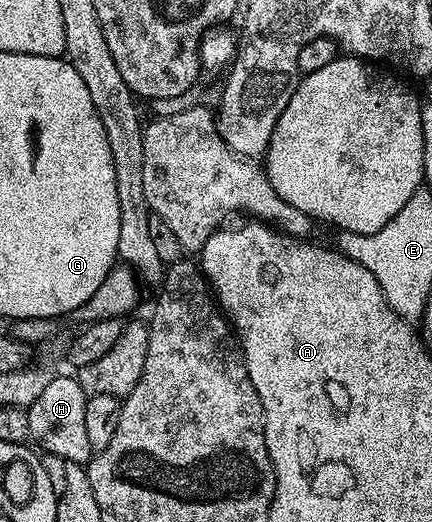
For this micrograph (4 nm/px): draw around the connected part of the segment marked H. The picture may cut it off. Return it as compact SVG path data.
M55 374L48 381L44 393L40 393L40 397L36 397L36 401L32 401L32 405L26 411L30 439L38 442L37 446L47 455L55 455L67 463L89 464L92 452L84 426L87 398L86 391L78 384L73 374Z

